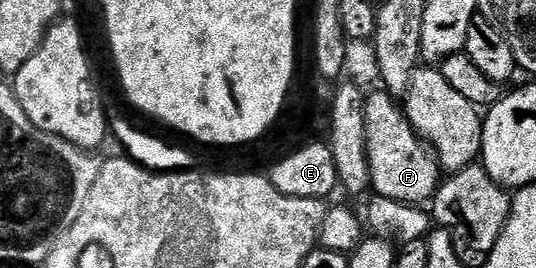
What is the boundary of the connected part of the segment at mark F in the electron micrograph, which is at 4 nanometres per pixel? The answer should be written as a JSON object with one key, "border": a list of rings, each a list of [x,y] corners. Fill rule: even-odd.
{"border":[[[377,91],[366,96],[364,106],[364,134],[373,195],[392,198],[392,202],[425,205],[433,201],[444,176],[442,169],[438,167],[438,158],[429,147],[424,146],[418,131],[410,125],[403,105],[389,92]]]}

